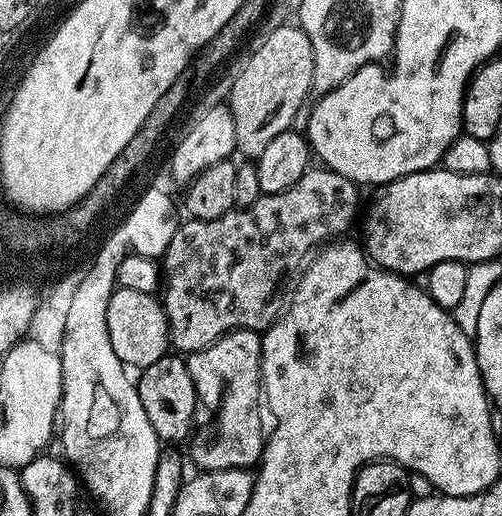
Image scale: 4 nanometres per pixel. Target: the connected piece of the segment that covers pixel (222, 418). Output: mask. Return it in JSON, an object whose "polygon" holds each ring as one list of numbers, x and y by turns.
{"polygon":[[230,331,221,336,207,355,217,362,217,367,225,371,225,392,221,395,221,404,217,407,217,436,210,443,197,443,193,447,194,468,202,471,215,469,253,469,260,464,261,455,265,452,266,428,261,428,261,411,263,415,263,388,261,385,261,335,256,331]]}

